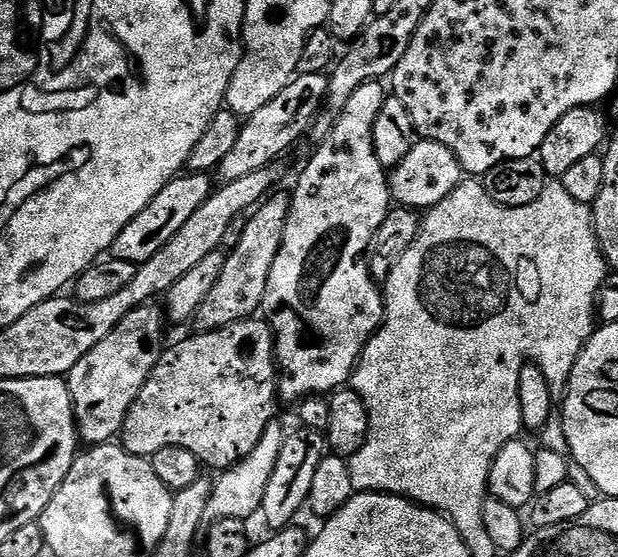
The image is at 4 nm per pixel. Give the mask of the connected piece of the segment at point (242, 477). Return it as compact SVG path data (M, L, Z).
M273 418L268 423L264 435L259 439L259 444L245 458L233 467L226 468L214 480L211 497L208 498L206 512L203 513L202 528L215 525L218 519L244 519L250 520L251 516L260 512L263 496L267 491L267 484L275 469L275 461L279 459L282 452L283 441L287 434L278 418Z

